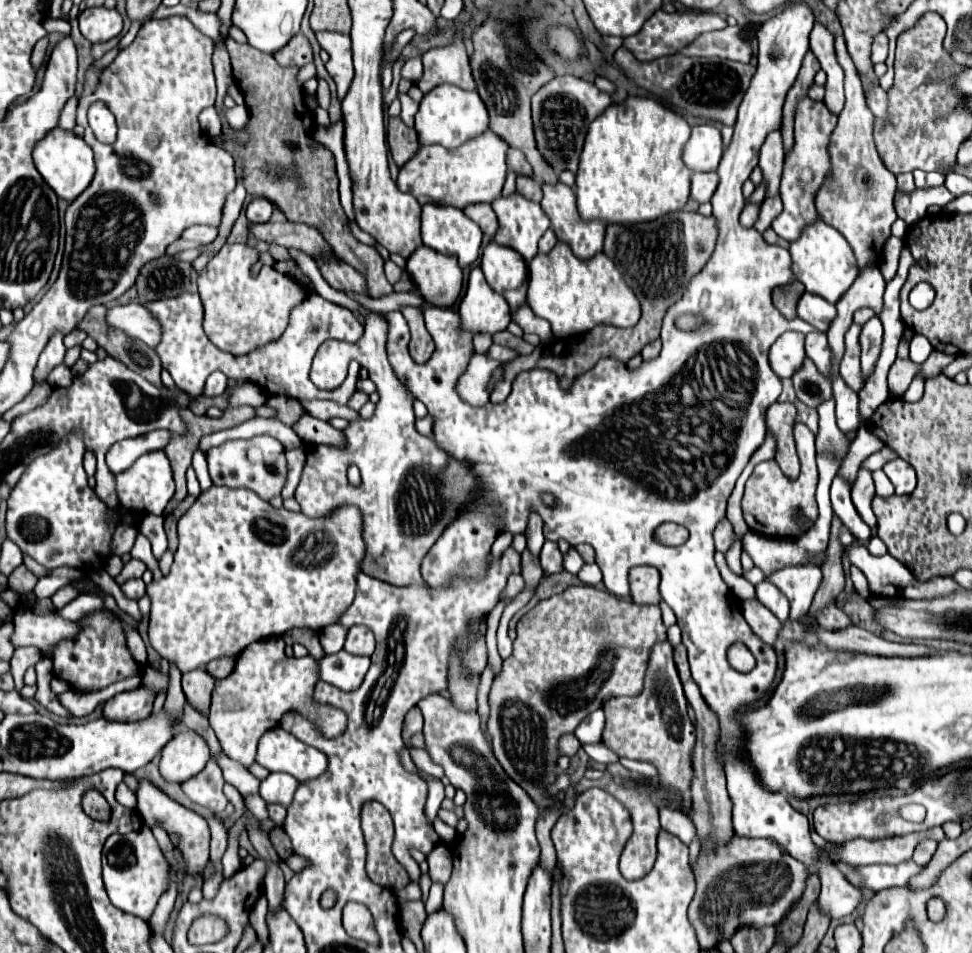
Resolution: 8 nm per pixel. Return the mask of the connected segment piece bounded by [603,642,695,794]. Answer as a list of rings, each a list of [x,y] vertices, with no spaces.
[[[669,642],[655,644],[645,674],[645,690],[637,698],[609,698],[603,706],[607,726],[603,742],[621,758],[649,760],[659,770],[659,782],[671,792],[689,792],[691,782],[691,750],[695,744],[695,726],[687,716],[687,698],[683,694],[679,674],[673,662],[673,646]]]

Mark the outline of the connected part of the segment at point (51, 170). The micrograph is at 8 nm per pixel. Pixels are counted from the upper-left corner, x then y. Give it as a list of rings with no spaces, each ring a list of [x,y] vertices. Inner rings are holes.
[[[53,128],[43,140],[39,140],[35,144],[33,150],[33,160],[35,166],[39,170],[39,174],[43,176],[43,180],[53,188],[53,192],[67,200],[73,202],[93,180],[95,174],[95,160],[93,160],[93,150],[83,142],[83,138],[75,136],[69,130],[63,128]]]

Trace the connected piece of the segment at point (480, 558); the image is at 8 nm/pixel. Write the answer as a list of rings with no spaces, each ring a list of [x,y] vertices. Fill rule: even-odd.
[[[797,4],[797,6],[789,6],[785,12],[769,18],[757,32],[757,40],[759,40],[759,66],[757,66],[757,72],[751,80],[751,86],[739,106],[739,116],[737,116],[737,124],[735,124],[735,134],[733,134],[733,140],[729,144],[729,148],[725,148],[725,154],[723,154],[723,160],[717,168],[717,174],[719,174],[719,186],[711,198],[711,204],[713,204],[713,216],[717,216],[717,222],[719,222],[719,240],[717,240],[717,246],[715,246],[715,252],[711,256],[711,260],[705,264],[705,268],[689,282],[687,286],[687,292],[683,294],[683,298],[673,304],[667,314],[665,314],[665,320],[663,320],[663,330],[661,330],[661,340],[663,340],[663,350],[661,354],[655,358],[655,360],[649,360],[649,362],[643,362],[635,372],[629,372],[625,368],[625,364],[617,362],[617,360],[611,360],[611,358],[605,358],[605,360],[599,360],[595,364],[595,368],[591,372],[585,372],[581,376],[577,376],[573,380],[573,398],[567,390],[563,390],[559,386],[559,378],[551,372],[551,370],[539,370],[539,368],[533,368],[533,370],[525,370],[525,372],[519,372],[517,378],[513,380],[513,390],[509,394],[509,398],[501,404],[487,404],[483,408],[473,408],[469,404],[465,404],[457,392],[455,392],[455,382],[457,382],[457,376],[461,376],[469,364],[469,358],[473,356],[473,344],[471,344],[471,334],[469,332],[463,332],[459,328],[459,314],[449,310],[449,308],[435,308],[435,306],[429,306],[423,310],[423,316],[425,316],[425,324],[427,324],[427,330],[429,334],[433,336],[435,340],[435,352],[433,352],[433,358],[427,362],[427,364],[415,364],[413,358],[409,356],[409,350],[407,350],[407,344],[409,344],[409,326],[403,318],[401,312],[387,312],[387,320],[389,320],[389,340],[387,340],[387,352],[389,352],[389,360],[391,360],[391,366],[395,370],[395,374],[407,384],[407,388],[411,390],[411,394],[421,400],[429,414],[433,416],[433,440],[437,442],[437,446],[441,446],[449,458],[469,466],[473,478],[477,480],[477,490],[475,490],[475,496],[469,504],[465,504],[461,508],[461,512],[457,514],[457,518],[453,520],[453,524],[447,526],[447,530],[443,530],[443,534],[437,538],[437,542],[433,544],[433,548],[429,550],[429,566],[421,566],[421,574],[425,578],[425,582],[431,586],[431,588],[443,588],[443,586],[449,586],[451,582],[455,580],[463,580],[463,582],[471,582],[471,580],[481,580],[485,574],[487,574],[487,568],[489,568],[489,550],[495,542],[495,538],[499,536],[499,532],[511,532],[511,534],[523,534],[525,528],[527,528],[527,520],[529,520],[529,514],[533,510],[537,510],[537,514],[541,514],[543,518],[543,534],[547,540],[553,540],[557,542],[559,538],[567,540],[569,544],[579,544],[579,542],[587,542],[595,548],[595,554],[599,558],[599,568],[603,572],[603,584],[605,588],[615,594],[617,598],[629,598],[629,584],[627,584],[627,572],[629,568],[633,566],[655,566],[659,572],[661,572],[661,598],[665,604],[671,606],[671,610],[675,612],[677,616],[677,624],[683,632],[683,644],[687,646],[687,652],[689,652],[689,664],[691,664],[691,674],[693,674],[693,680],[697,682],[705,702],[711,706],[711,710],[715,710],[719,714],[719,722],[721,722],[721,740],[725,744],[727,750],[739,750],[743,746],[743,726],[737,724],[737,720],[733,718],[733,714],[741,708],[741,706],[747,706],[751,702],[755,702],[759,696],[763,696],[767,692],[767,688],[771,686],[773,682],[773,676],[775,676],[775,668],[777,668],[777,658],[775,658],[775,652],[771,646],[765,646],[761,642],[761,638],[757,638],[757,634],[751,632],[749,624],[745,622],[745,618],[741,616],[741,610],[739,610],[739,604],[735,602],[733,604],[733,592],[727,588],[727,584],[723,582],[715,562],[713,562],[713,554],[715,554],[715,548],[713,548],[713,528],[717,526],[719,520],[725,518],[725,506],[727,506],[727,498],[729,494],[733,492],[733,486],[735,486],[735,480],[739,478],[739,474],[743,472],[743,468],[747,466],[751,454],[761,446],[761,442],[765,442],[765,434],[767,434],[767,428],[765,428],[765,412],[767,408],[779,398],[781,394],[781,380],[775,376],[775,372],[771,370],[769,366],[769,360],[767,360],[767,352],[771,348],[771,344],[777,340],[779,334],[787,332],[788,330],[801,332],[808,334],[816,331],[813,326],[807,322],[796,317],[793,320],[785,320],[783,314],[773,306],[771,302],[771,290],[779,284],[789,284],[793,282],[793,272],[791,272],[791,256],[785,248],[781,246],[773,246],[773,244],[767,244],[763,240],[763,236],[757,232],[757,230],[747,230],[747,228],[741,228],[739,224],[739,214],[741,214],[741,200],[743,194],[741,194],[741,186],[743,182],[749,178],[751,170],[757,166],[759,162],[759,148],[763,144],[763,140],[767,138],[769,132],[773,130],[779,130],[781,128],[781,116],[783,116],[783,102],[785,102],[785,96],[789,92],[789,88],[793,86],[795,78],[797,78],[797,72],[801,68],[801,62],[805,58],[805,54],[809,52],[809,32],[813,28],[813,14],[809,10],[809,6],[805,4]],[[683,314],[695,314],[701,318],[701,324],[695,328],[695,330],[681,330],[675,326],[675,320]],[[715,386],[721,394],[721,398],[715,398]],[[541,492],[551,492],[555,494],[557,498],[557,508],[545,508],[545,504],[541,502]],[[663,522],[677,522],[677,524],[683,524],[687,530],[689,530],[689,540],[681,546],[663,546],[659,542],[653,540],[653,532],[659,524]],[[735,642],[743,642],[755,656],[757,660],[757,666],[753,668],[753,672],[737,672],[729,662],[727,662],[727,648]]]

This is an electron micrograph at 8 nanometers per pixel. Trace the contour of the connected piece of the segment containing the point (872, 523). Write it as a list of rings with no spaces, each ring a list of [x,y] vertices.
[[[859,470],[859,476],[857,476],[857,482],[851,490],[853,494],[853,504],[857,508],[857,512],[861,514],[863,522],[869,526],[869,528],[875,528],[877,526],[877,518],[871,510],[871,500],[875,496],[875,486],[873,486],[873,480],[871,480],[871,472],[869,470]]]

